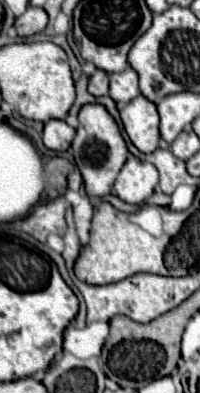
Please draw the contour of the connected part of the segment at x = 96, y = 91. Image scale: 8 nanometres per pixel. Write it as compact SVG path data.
M98 68L98 70L90 76L88 90L90 90L90 94L94 94L94 96L108 94L108 72L104 72L104 70Z

